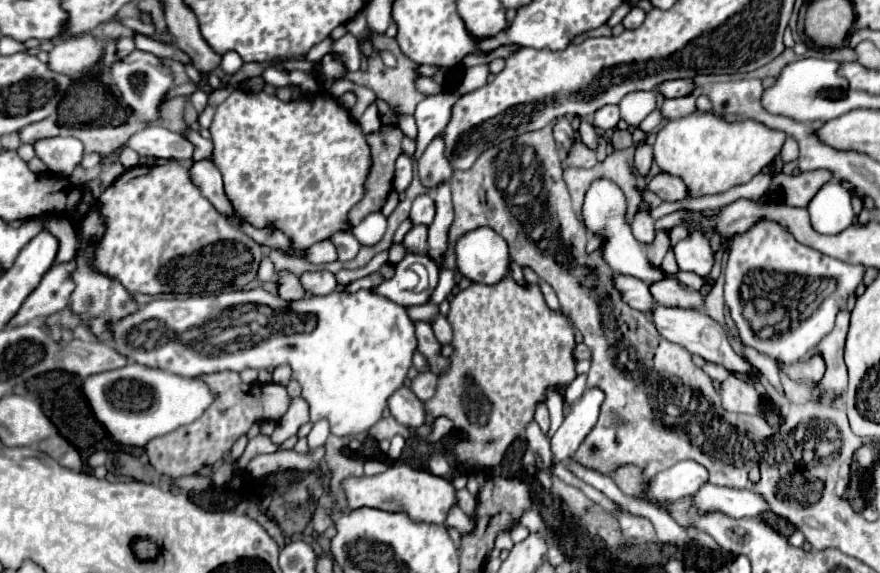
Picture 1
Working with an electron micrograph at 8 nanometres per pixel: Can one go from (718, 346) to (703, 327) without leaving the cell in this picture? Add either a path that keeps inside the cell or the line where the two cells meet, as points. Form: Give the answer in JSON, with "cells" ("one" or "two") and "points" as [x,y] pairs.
{"cells":"one","points":[[712,337]]}

